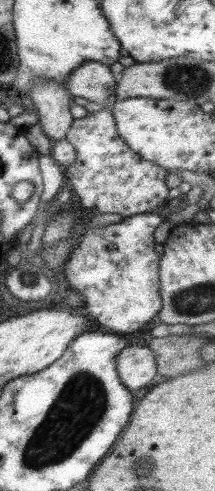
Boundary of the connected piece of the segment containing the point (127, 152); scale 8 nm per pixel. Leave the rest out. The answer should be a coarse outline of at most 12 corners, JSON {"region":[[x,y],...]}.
{"region":[[112,111],[73,121],[68,187],[123,218],[170,205],[168,171],[118,135]]}

